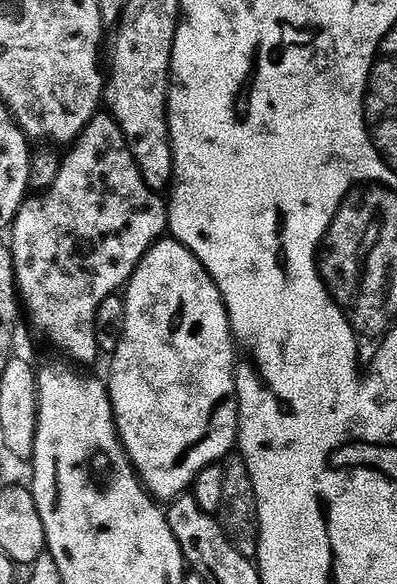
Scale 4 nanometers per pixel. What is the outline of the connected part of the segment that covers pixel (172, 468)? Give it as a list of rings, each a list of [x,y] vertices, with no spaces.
[[[164,238],[152,245],[152,250],[140,259],[140,264],[129,278],[124,296],[124,329],[120,332],[120,341],[116,344],[116,353],[112,356],[112,373],[106,376],[108,397],[112,403],[112,417],[116,420],[116,433],[124,447],[124,453],[132,467],[136,469],[144,488],[160,502],[171,502],[185,495],[196,480],[199,472],[207,470],[211,464],[219,465],[238,444],[238,408],[235,403],[224,404],[233,399],[236,391],[236,365],[238,348],[232,339],[232,327],[228,321],[228,312],[224,308],[224,299],[207,270],[198,262],[196,255],[174,238]]]

